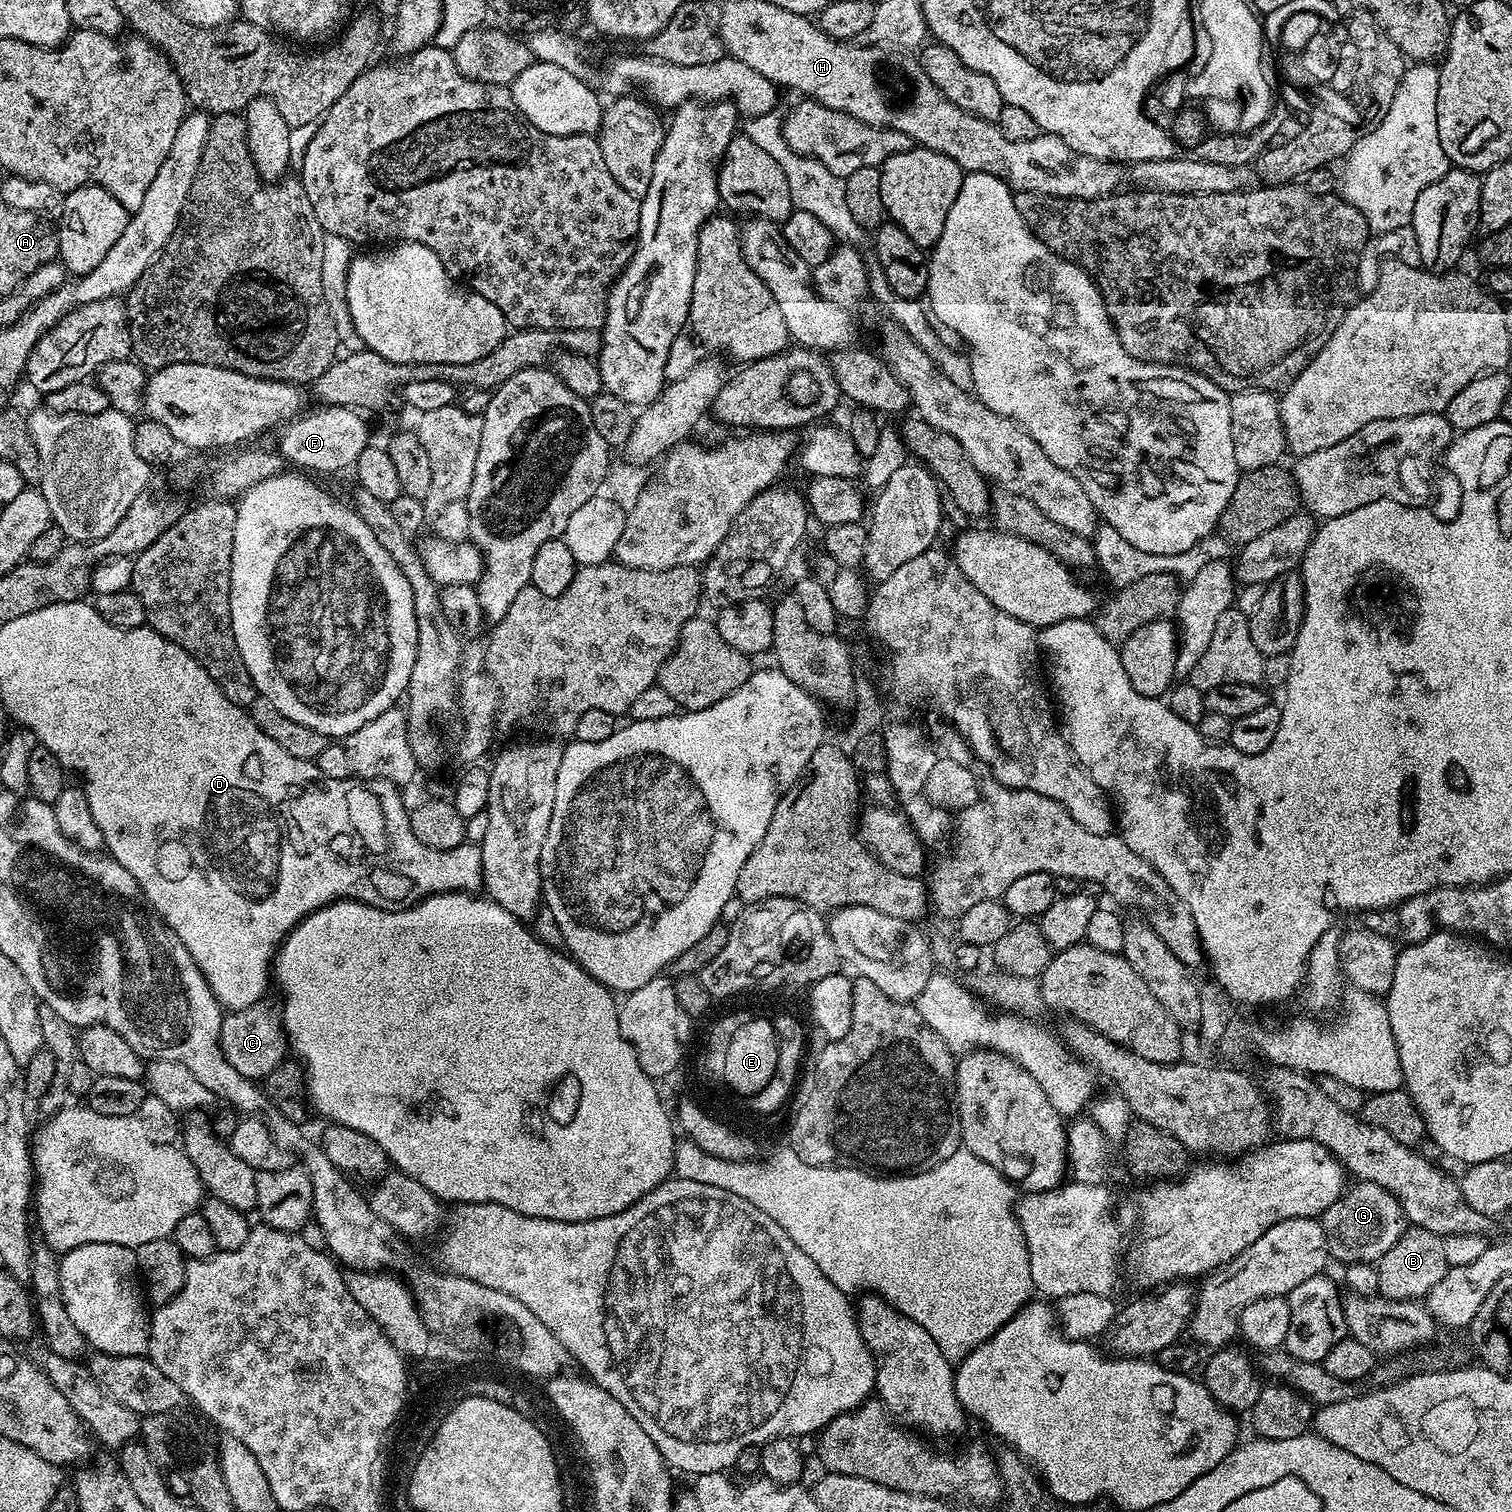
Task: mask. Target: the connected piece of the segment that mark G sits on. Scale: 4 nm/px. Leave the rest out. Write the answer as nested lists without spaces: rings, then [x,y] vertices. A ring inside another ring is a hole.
[[[1361,1180],[1353,1185],[1319,1217],[1320,1224],[1326,1230],[1331,1259],[1341,1260],[1344,1266],[1380,1261],[1382,1254],[1386,1254],[1386,1250],[1402,1238],[1406,1227],[1402,1206],[1390,1190],[1370,1180]]]

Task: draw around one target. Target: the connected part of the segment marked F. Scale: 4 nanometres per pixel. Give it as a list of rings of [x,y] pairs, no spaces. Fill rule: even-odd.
[[[342,404],[317,407],[317,412],[309,416],[300,414],[287,425],[288,428],[280,436],[278,452],[285,461],[298,464],[299,469],[309,473],[340,472],[343,468],[351,469],[355,465],[358,454],[366,450],[370,443],[368,424],[355,408],[346,408]]]

